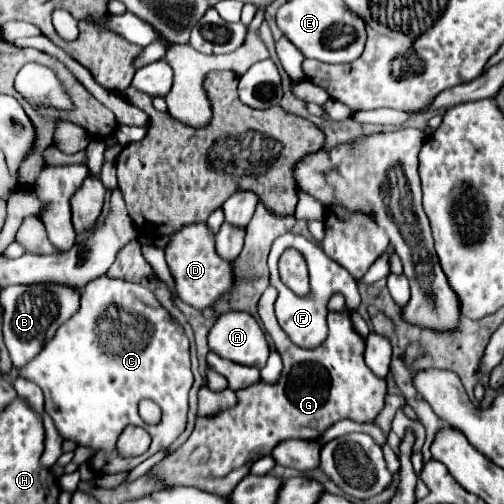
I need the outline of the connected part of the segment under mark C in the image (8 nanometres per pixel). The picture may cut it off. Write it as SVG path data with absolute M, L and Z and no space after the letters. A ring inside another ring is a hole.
M107 275L87 283L81 295L81 309L57 329L55 337L43 347L39 355L35 355L35 359L31 359L31 363L27 363L19 371L19 375L27 377L29 381L41 387L45 395L45 411L55 421L55 427L59 429L63 439L97 449L97 455L93 457L95 465L91 465L95 475L117 473L105 469L123 469L123 471L135 469L147 457L169 447L183 433L187 423L187 395L193 385L187 335L183 327L179 331L179 323L161 307L155 295L137 283L111 279ZM141 399L151 399L161 407L163 417L159 425L143 423L143 419L137 413L137 403ZM127 425L143 427L151 435L149 449L139 457L121 457L115 449L117 437Z

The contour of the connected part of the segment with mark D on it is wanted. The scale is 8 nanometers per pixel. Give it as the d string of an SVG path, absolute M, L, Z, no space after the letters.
M193 223L171 235L171 243L165 249L165 259L169 265L169 271L175 279L175 293L181 301L205 309L211 307L213 301L223 297L233 283L233 267L229 261L223 261L215 253L215 237L207 229L205 223Z

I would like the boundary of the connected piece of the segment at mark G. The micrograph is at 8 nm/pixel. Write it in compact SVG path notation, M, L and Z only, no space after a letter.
M269 285L259 299L259 317L283 357L279 379L275 383L259 381L237 391L239 403L231 409L219 411L213 417L197 417L189 439L151 469L155 479L169 487L191 485L229 497L237 483L249 475L251 465L271 453L277 443L287 439L317 441L327 427L341 419L371 423L383 411L387 383L365 365L365 339L355 331L349 313L331 311L327 315L327 339L315 349L301 349L279 327L273 311L275 299L277 291Z

